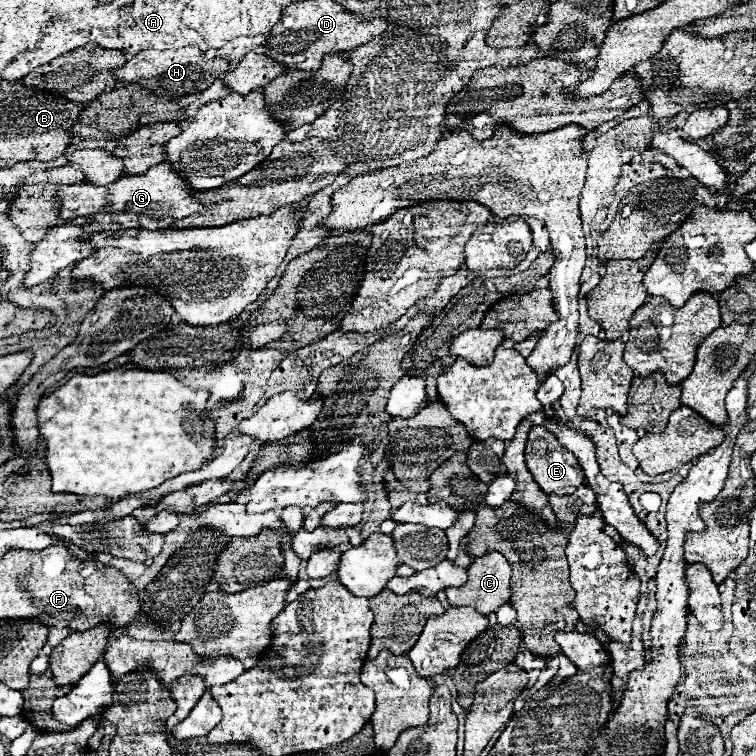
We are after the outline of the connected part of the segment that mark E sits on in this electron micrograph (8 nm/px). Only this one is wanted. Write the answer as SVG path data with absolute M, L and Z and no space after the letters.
M545 426L531 428L529 440L527 440L527 450L525 450L525 460L527 460L527 468L533 474L535 482L547 494L573 494L585 480L585 474L581 472L577 458L569 450L565 450Z

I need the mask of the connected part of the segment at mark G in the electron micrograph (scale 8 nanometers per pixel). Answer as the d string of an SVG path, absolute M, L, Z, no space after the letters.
M161 162L149 168L141 176L123 176L117 184L95 186L95 184L73 184L61 186L57 194L61 202L61 218L73 220L77 216L93 216L93 224L85 226L85 232L103 232L119 228L147 228L147 230L165 230L171 228L175 220L203 212L203 204L195 198L195 190L185 178L181 178L171 164Z

